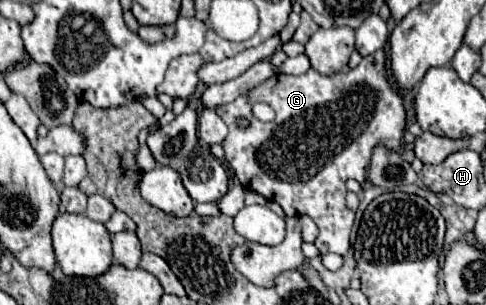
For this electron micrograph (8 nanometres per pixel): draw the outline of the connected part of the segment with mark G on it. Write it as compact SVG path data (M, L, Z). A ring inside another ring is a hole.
M379 49L377 53L363 57L363 61L349 73L337 73L333 77L319 75L315 69L309 69L299 77L275 73L251 93L237 97L233 103L221 105L217 115L229 127L229 135L221 145L225 149L225 159L233 167L239 183L245 189L263 195L267 201L277 201L287 215L309 215L319 227L319 237L315 239L319 251L345 255L351 247L349 233L355 219L355 213L345 205L345 183L347 179L355 179L359 183L365 181L365 169L371 163L371 153L375 147L387 145L387 149L401 151L401 139L405 131L403 97L389 87L385 77L385 51ZM259 101L267 103L275 111L275 119L271 123L263 123L253 117L251 105ZM237 117L247 117L251 127L245 131L237 129Z

